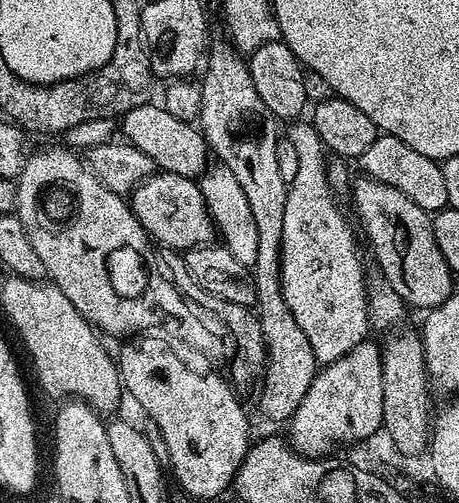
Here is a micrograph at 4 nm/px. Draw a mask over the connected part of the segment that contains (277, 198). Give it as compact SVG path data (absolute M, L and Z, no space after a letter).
M212 41L205 58L207 75L201 78L203 95L197 122L203 131L203 139L214 157L216 154L219 157L216 159L226 166L229 172L233 172L233 176L237 176L237 184L241 184L241 192L245 192L245 198L249 200L249 208L253 211L253 221L257 224L257 260L249 268L249 278L251 274L252 280L255 281L253 306L259 316L267 349L267 365L264 366L261 375L263 391L259 394L259 410L265 417L272 418L275 422L286 423L297 412L301 400L305 400L305 392L309 392L317 373L317 363L309 339L305 337L305 332L301 332L297 320L293 320L293 312L289 312L289 304L285 304L281 284L281 227L285 221L285 200L289 185L281 176L279 167L281 126L271 115L269 108L265 108L261 96L257 96L257 88L253 88L253 76L247 67L248 59L244 55L242 58L235 51L238 49L230 41L222 41Z

